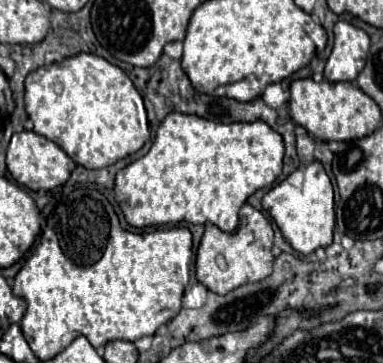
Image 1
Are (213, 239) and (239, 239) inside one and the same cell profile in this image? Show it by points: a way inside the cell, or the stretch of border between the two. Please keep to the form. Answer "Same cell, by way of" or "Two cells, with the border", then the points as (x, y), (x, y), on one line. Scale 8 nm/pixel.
Same cell, by way of (226, 243)

